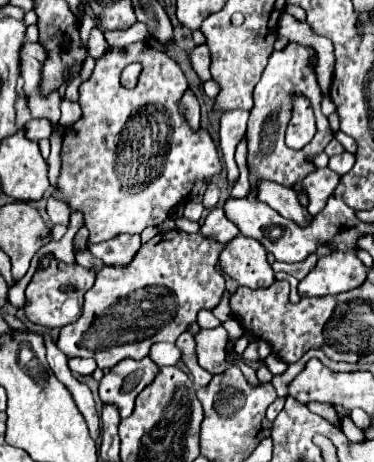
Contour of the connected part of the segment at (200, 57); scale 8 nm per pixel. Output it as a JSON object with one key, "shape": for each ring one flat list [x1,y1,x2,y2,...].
{"shape":[[206,44,196,46,196,48,192,50,190,62,192,62,192,68,196,70,196,74,200,76,202,82,210,80,210,62,212,62,212,58,210,58,210,50,206,48]]}

